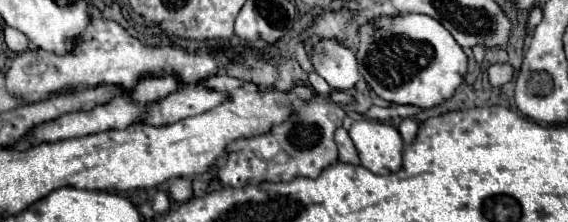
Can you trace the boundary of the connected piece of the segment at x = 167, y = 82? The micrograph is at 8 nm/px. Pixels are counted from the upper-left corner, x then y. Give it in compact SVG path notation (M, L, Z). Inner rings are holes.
M149 77L149 79L139 81L139 85L133 89L131 97L141 103L151 103L151 101L159 101L165 95L177 91L179 87L181 85L175 77Z

